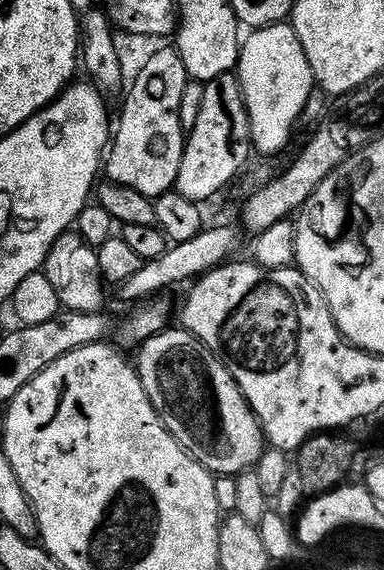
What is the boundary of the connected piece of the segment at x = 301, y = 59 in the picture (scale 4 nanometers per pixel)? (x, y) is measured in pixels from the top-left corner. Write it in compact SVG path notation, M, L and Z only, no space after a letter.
M286 21L252 29L239 47L237 77L249 116L251 145L263 154L275 154L287 146L291 129L300 121L313 85L309 60L297 40L297 32Z

